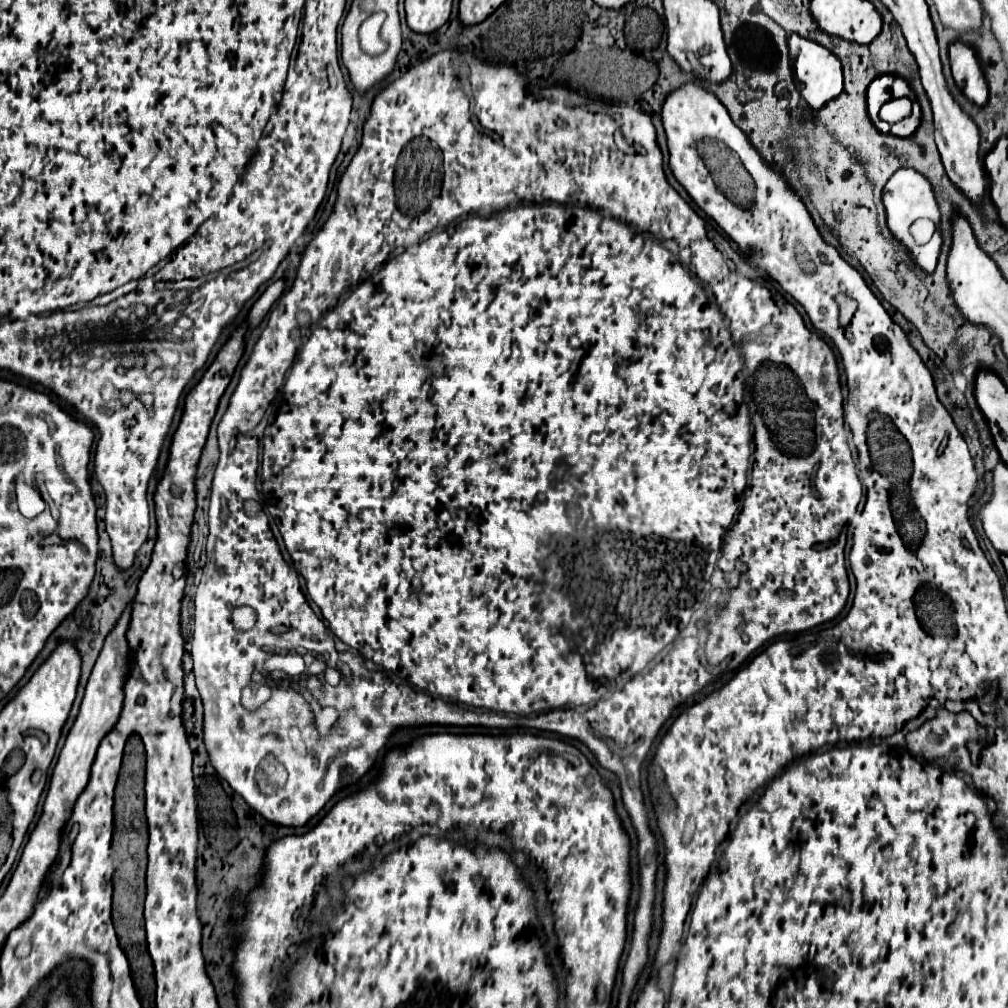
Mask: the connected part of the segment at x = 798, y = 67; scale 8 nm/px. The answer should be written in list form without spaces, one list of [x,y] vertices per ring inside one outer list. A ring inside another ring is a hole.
[[[796,33],[788,37],[788,47],[790,47],[792,63],[794,63],[794,75],[796,75],[796,81],[800,85],[800,93],[814,111],[818,111],[820,107],[824,107],[824,103],[828,103],[840,95],[840,91],[842,91],[842,67],[840,67],[840,61],[834,53],[830,53],[826,47],[822,47],[810,39],[804,39]]]

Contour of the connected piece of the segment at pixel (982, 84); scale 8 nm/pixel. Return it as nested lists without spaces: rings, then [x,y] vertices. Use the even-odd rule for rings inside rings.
[[[952,43],[950,45],[950,65],[952,65],[952,75],[958,87],[962,87],[964,95],[972,99],[972,103],[982,105],[988,101],[986,95],[986,77],[980,67],[976,51],[968,43]]]

